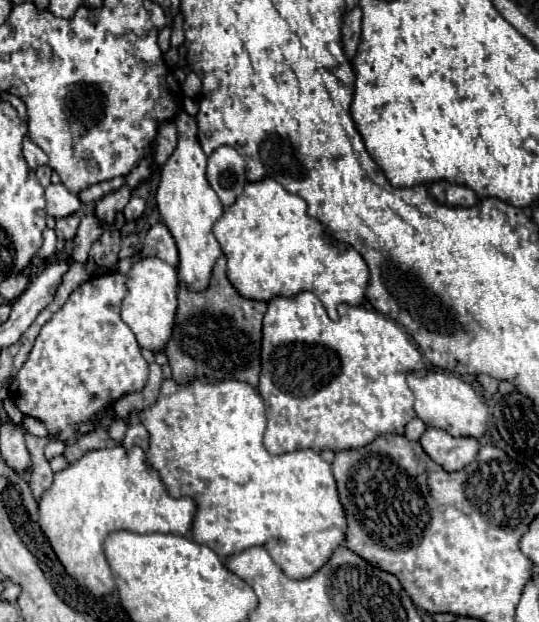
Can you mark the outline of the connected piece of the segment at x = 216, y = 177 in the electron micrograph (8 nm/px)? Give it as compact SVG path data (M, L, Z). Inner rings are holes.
M229 145L215 149L207 159L207 181L225 207L233 205L247 183L245 159Z

